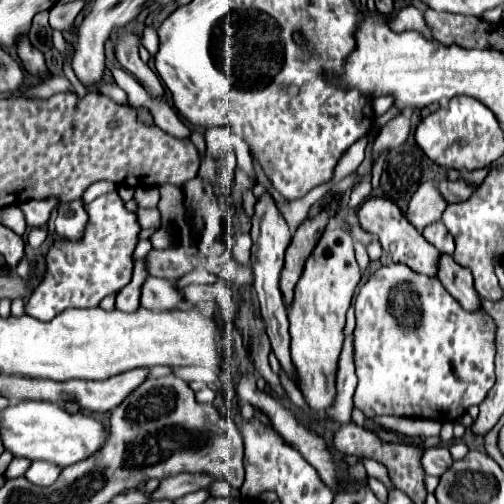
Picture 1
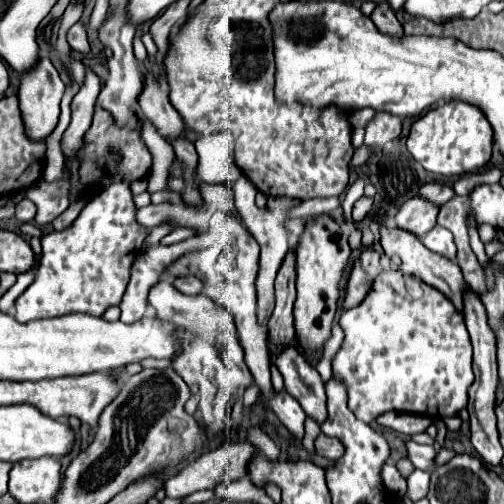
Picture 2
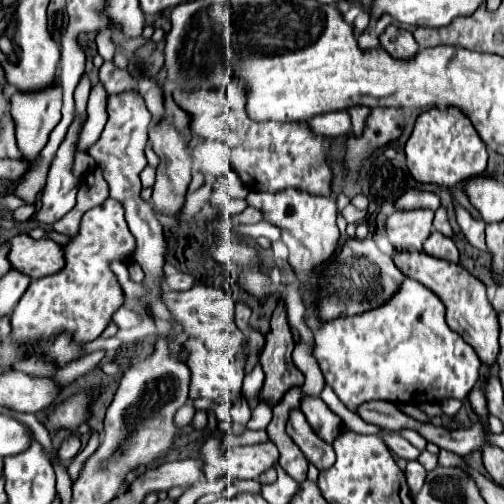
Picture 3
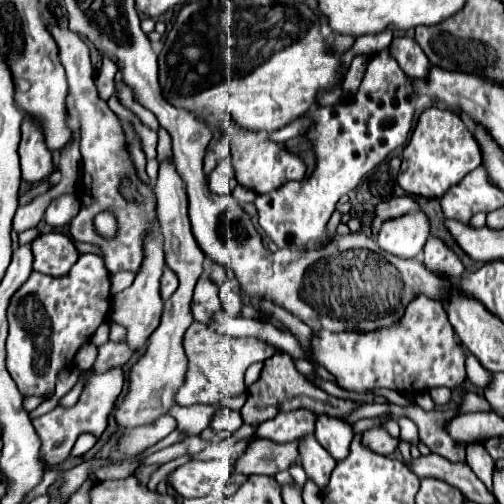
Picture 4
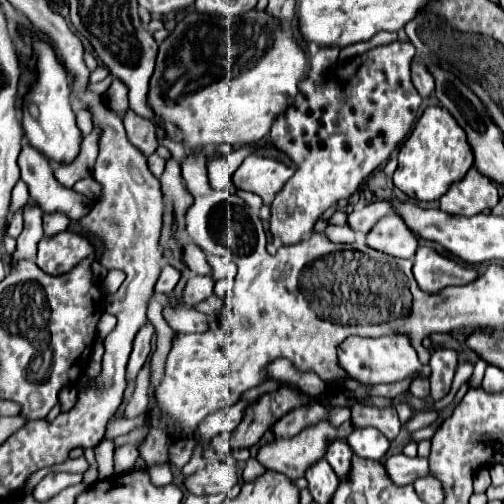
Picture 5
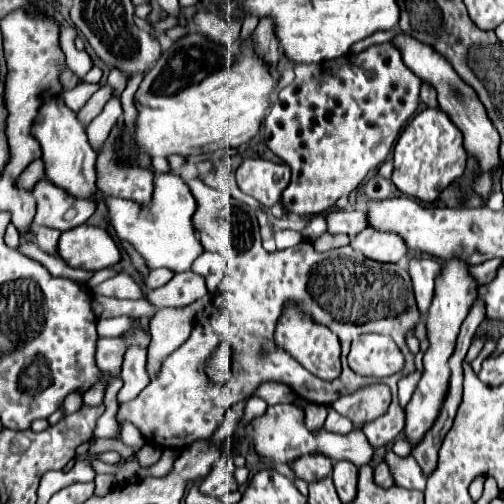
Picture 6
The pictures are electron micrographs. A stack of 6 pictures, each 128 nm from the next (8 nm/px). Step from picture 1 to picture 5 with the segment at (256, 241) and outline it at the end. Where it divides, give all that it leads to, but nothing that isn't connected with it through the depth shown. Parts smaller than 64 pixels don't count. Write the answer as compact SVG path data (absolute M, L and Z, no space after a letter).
M336 440L336 442L332 442L328 446L326 460L328 460L328 464L332 466L332 470L336 472L336 476L340 480L348 478L350 464L352 464L352 452L350 452L350 448L348 448L348 444L344 440Z

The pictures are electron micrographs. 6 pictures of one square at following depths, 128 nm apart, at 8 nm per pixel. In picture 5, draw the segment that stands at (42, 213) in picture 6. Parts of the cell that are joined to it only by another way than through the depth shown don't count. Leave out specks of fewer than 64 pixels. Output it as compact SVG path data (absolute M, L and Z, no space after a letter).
M24 146L18 158L20 178L30 188L30 200L34 200L44 214L60 212L70 218L70 222L78 222L92 208L92 200L74 192L72 188L64 188L52 174L52 164L44 160L44 156L32 148Z

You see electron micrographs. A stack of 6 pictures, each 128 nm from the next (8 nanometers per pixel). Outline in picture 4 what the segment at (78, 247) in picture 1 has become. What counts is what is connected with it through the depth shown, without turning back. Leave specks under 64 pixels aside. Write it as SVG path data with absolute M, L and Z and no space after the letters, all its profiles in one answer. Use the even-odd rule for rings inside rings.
M102 212L94 218L94 226L98 230L98 234L102 236L112 236L112 232L116 232L116 220L110 212ZM80 254L66 276L52 278L30 274L8 304L10 376L22 396L52 398L56 376L62 368L74 366L78 348L90 340L96 328L110 316L110 280L98 254Z

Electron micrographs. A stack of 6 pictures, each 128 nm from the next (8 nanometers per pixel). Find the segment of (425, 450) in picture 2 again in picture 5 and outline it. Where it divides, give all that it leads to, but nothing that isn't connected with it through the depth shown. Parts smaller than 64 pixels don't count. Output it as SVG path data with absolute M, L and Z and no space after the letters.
M354 428L354 432L344 438L344 442L348 442L356 456L368 460L380 460L390 446L390 442L374 428Z

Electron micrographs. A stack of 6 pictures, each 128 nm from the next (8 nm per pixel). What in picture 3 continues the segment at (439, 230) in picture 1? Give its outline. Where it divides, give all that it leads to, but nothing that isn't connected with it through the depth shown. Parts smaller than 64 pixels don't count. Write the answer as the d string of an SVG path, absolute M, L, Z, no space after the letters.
M432 232L430 238L424 242L424 252L434 256L434 258L442 258L448 262L458 264L458 248L452 242L452 238L440 234L440 232Z

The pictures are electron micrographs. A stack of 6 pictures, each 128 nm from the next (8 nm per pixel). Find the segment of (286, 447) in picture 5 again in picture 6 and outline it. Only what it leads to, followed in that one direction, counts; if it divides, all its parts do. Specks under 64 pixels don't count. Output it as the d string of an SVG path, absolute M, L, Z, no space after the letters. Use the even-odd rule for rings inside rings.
M308 404L304 410L306 410L306 424L308 424L308 428L316 430L316 428L323 426L327 417L326 406L322 404ZM320 454L294 460L290 466L296 472L296 476L308 484L322 480L322 478L330 476L330 472L332 472L332 460L326 460L326 456L320 456Z

